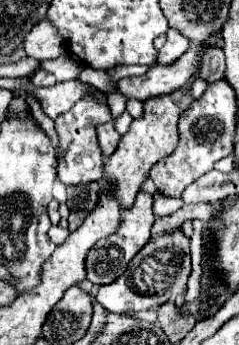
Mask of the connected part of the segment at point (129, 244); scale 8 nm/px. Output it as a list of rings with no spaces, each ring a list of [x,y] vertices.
[[[140,191],[140,195],[136,197],[134,205],[130,209],[120,211],[122,223],[116,229],[116,233],[112,233],[108,239],[100,239],[100,243],[96,243],[96,247],[92,247],[92,251],[88,251],[88,259],[84,261],[86,263],[86,279],[88,281],[92,281],[94,285],[112,283],[114,279],[118,279],[126,271],[126,267],[132,261],[132,257],[150,241],[150,229],[152,229],[152,223],[156,219],[156,215],[152,211],[152,201],[154,199],[152,199],[150,193]]]

